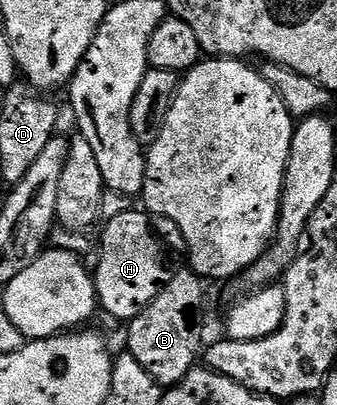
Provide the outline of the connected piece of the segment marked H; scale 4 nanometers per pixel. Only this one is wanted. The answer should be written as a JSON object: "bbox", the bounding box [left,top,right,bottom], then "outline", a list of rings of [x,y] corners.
{"bbox":[92,208,172,320],"outline":[[[133,208],[109,219],[102,230],[102,251],[98,254],[98,271],[95,269],[92,277],[94,290],[98,294],[99,307],[103,311],[106,309],[114,318],[123,318],[123,320],[135,318],[140,312],[144,312],[144,308],[148,308],[148,304],[156,300],[156,296],[160,296],[160,292],[170,283],[172,277],[170,262],[166,259],[166,254],[162,251],[153,228],[150,227],[150,221],[152,218],[149,213]]]}

